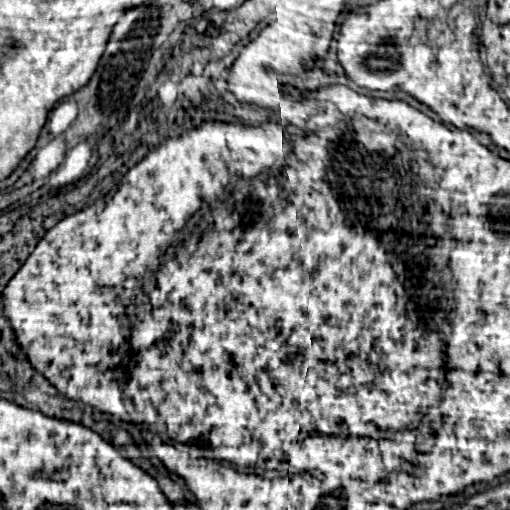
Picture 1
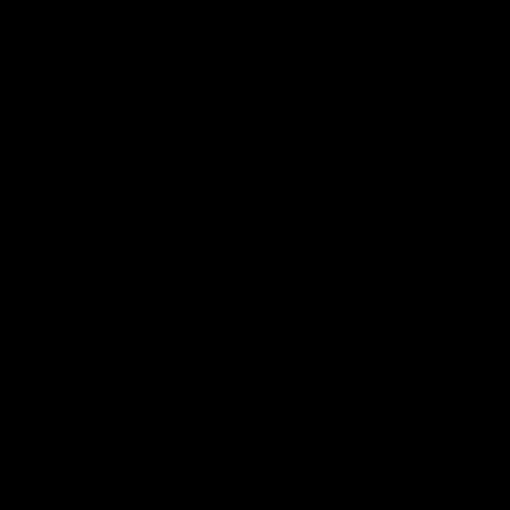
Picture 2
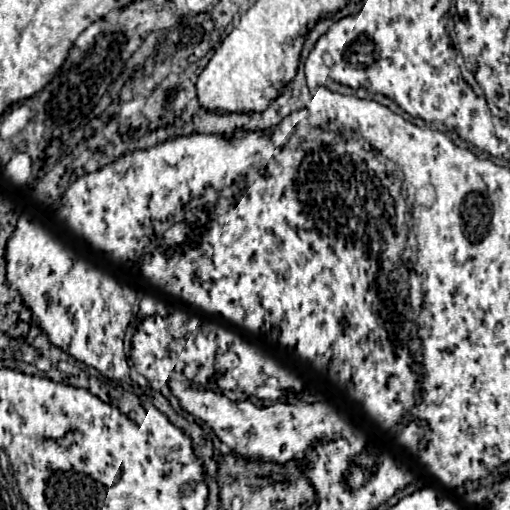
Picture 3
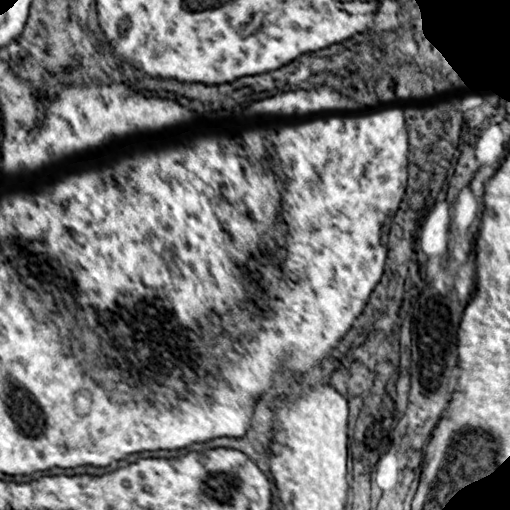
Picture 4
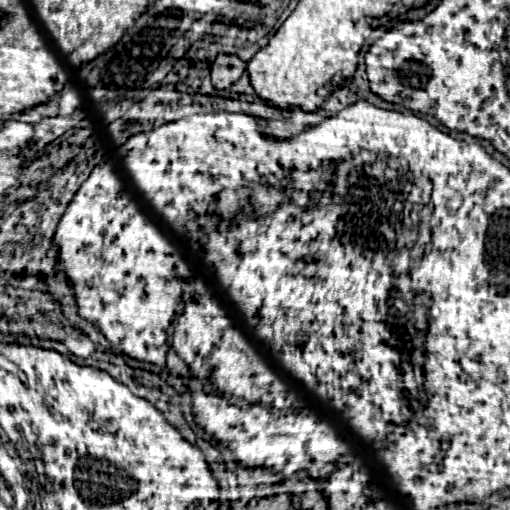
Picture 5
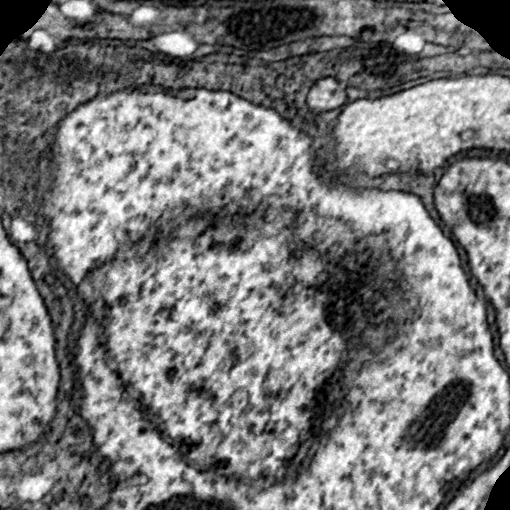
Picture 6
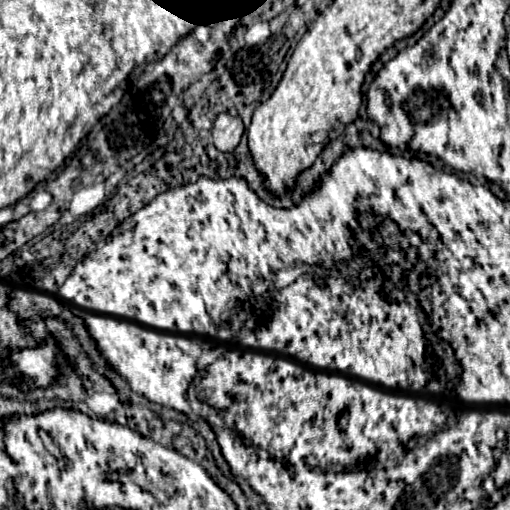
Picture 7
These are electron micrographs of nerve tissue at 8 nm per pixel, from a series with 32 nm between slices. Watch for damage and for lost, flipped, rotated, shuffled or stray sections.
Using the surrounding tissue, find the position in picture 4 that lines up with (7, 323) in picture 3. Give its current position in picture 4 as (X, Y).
(372, 78)

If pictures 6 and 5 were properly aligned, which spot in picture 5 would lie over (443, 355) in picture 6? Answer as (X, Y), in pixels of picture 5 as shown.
(469, 204)

